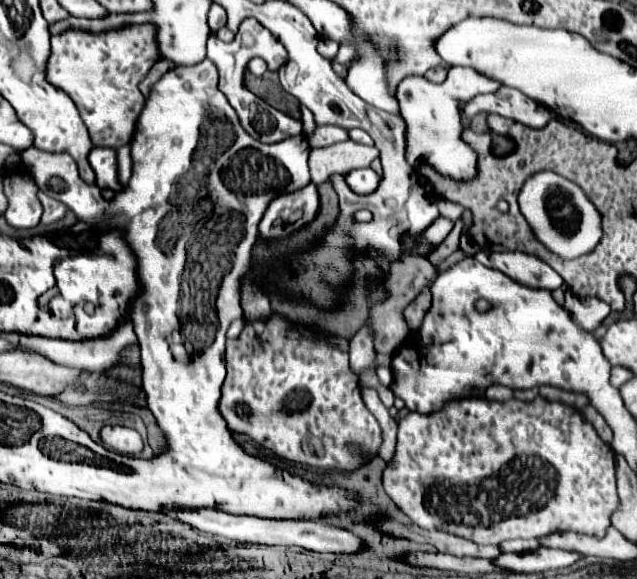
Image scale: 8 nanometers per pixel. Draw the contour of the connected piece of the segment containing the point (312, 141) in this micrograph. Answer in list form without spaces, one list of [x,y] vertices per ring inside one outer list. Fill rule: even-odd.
[[[316,126],[312,136],[308,136],[308,144],[310,148],[320,148],[320,146],[330,146],[348,138],[350,138],[350,132],[342,126]]]

